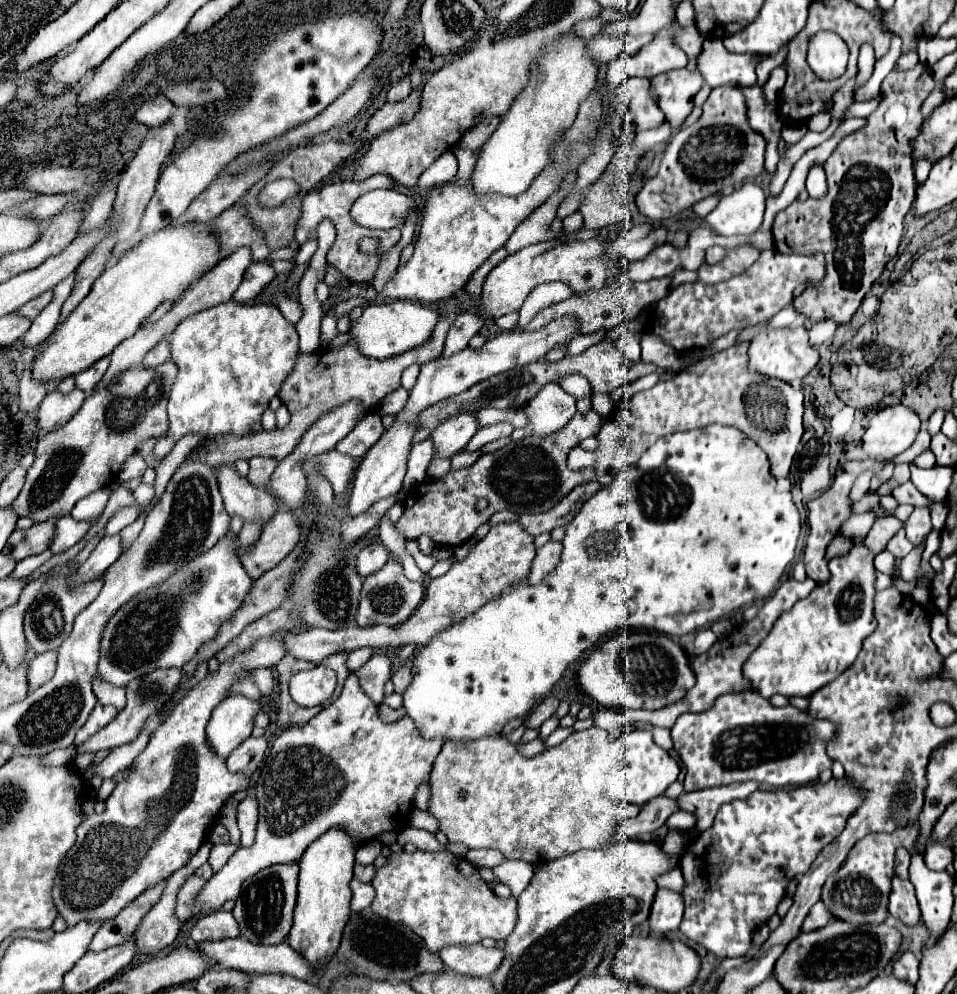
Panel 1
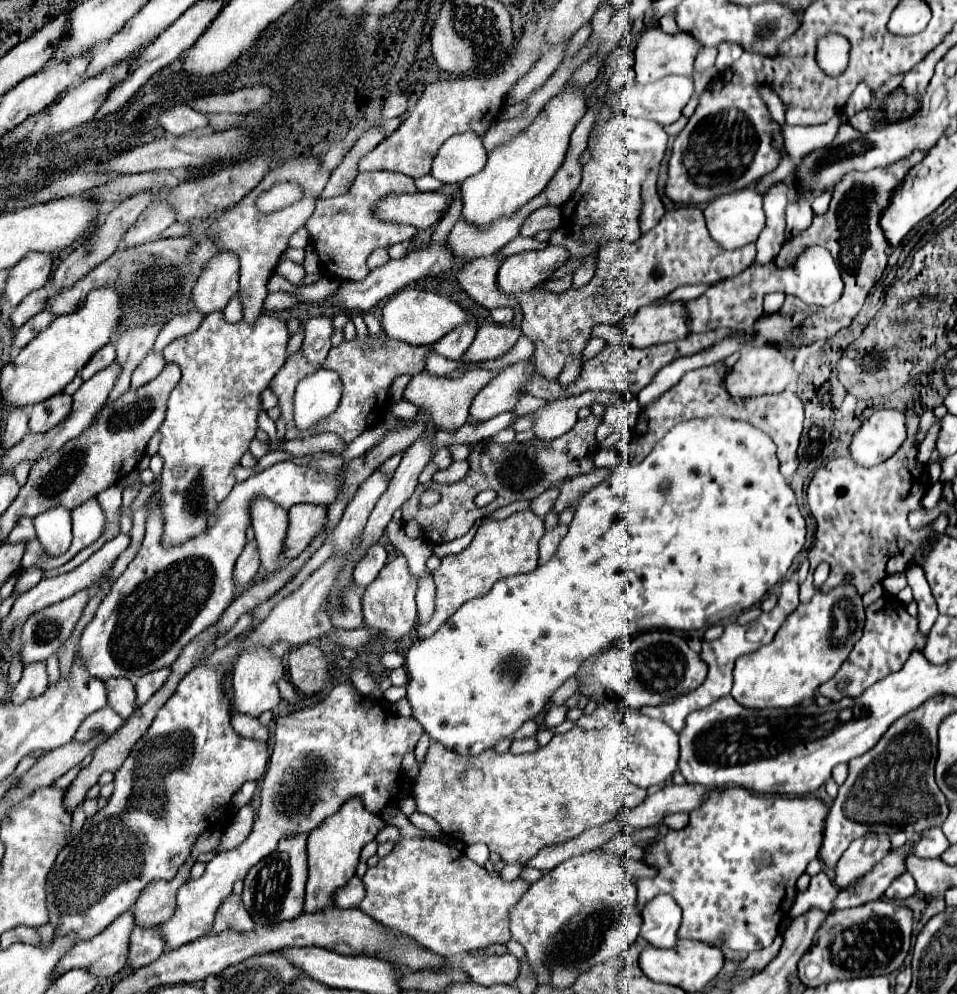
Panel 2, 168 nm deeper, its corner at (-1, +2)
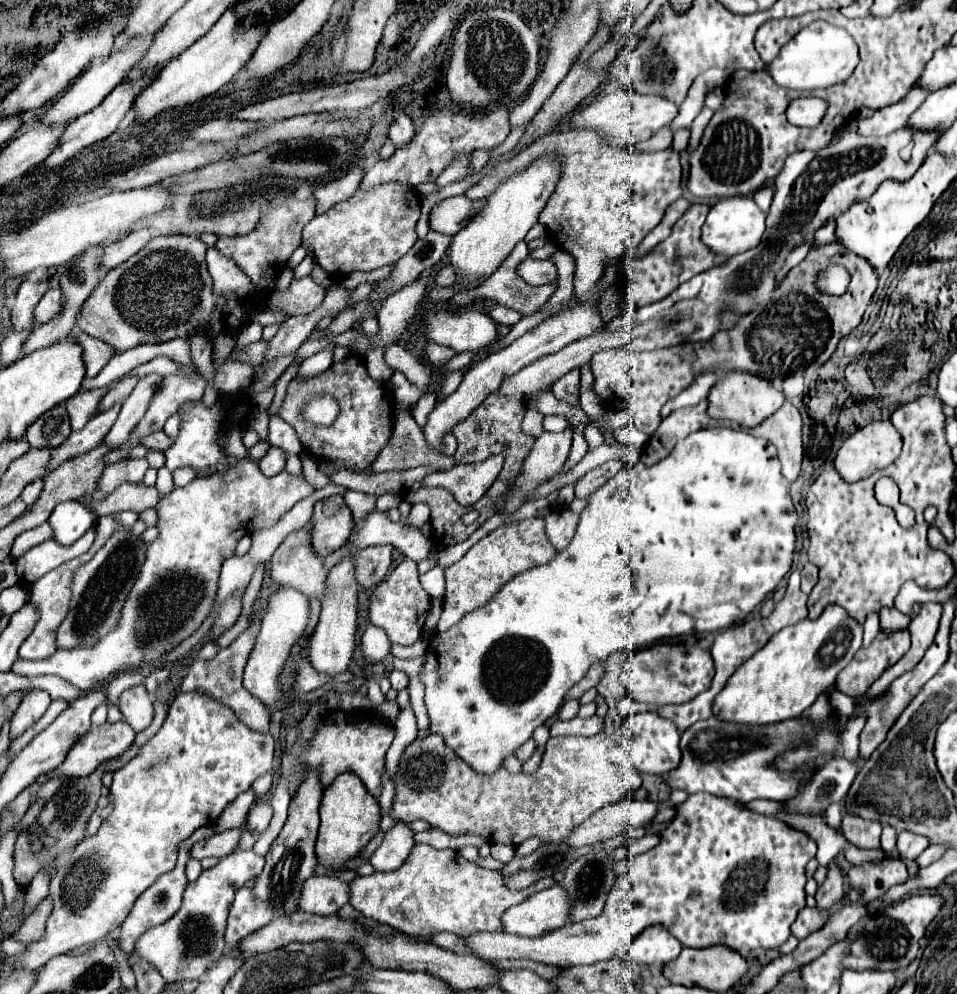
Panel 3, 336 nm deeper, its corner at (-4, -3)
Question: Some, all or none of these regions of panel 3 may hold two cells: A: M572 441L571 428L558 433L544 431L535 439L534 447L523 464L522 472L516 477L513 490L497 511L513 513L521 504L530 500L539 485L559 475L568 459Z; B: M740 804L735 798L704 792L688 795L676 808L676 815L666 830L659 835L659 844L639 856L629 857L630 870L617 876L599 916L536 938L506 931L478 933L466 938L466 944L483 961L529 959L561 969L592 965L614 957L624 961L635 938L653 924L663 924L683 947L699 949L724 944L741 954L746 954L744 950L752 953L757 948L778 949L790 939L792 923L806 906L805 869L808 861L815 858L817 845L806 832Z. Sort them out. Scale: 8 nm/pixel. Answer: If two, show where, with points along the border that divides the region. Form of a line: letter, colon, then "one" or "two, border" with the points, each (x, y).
A: one
B: one

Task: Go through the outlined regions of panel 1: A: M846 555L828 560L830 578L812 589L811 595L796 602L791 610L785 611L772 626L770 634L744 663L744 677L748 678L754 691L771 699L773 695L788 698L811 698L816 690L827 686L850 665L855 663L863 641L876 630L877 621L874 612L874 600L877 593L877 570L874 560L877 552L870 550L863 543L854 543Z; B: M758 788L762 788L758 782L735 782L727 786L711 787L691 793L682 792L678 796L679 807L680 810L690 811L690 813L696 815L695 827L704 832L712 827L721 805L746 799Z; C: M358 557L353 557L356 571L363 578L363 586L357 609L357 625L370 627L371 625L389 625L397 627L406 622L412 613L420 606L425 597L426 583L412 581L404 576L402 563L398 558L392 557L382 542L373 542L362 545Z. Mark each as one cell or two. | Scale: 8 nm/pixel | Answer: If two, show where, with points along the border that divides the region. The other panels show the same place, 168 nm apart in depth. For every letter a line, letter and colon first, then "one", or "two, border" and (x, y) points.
A: one
B: one
C: two, border (391, 556), (377, 570), (363, 578)

